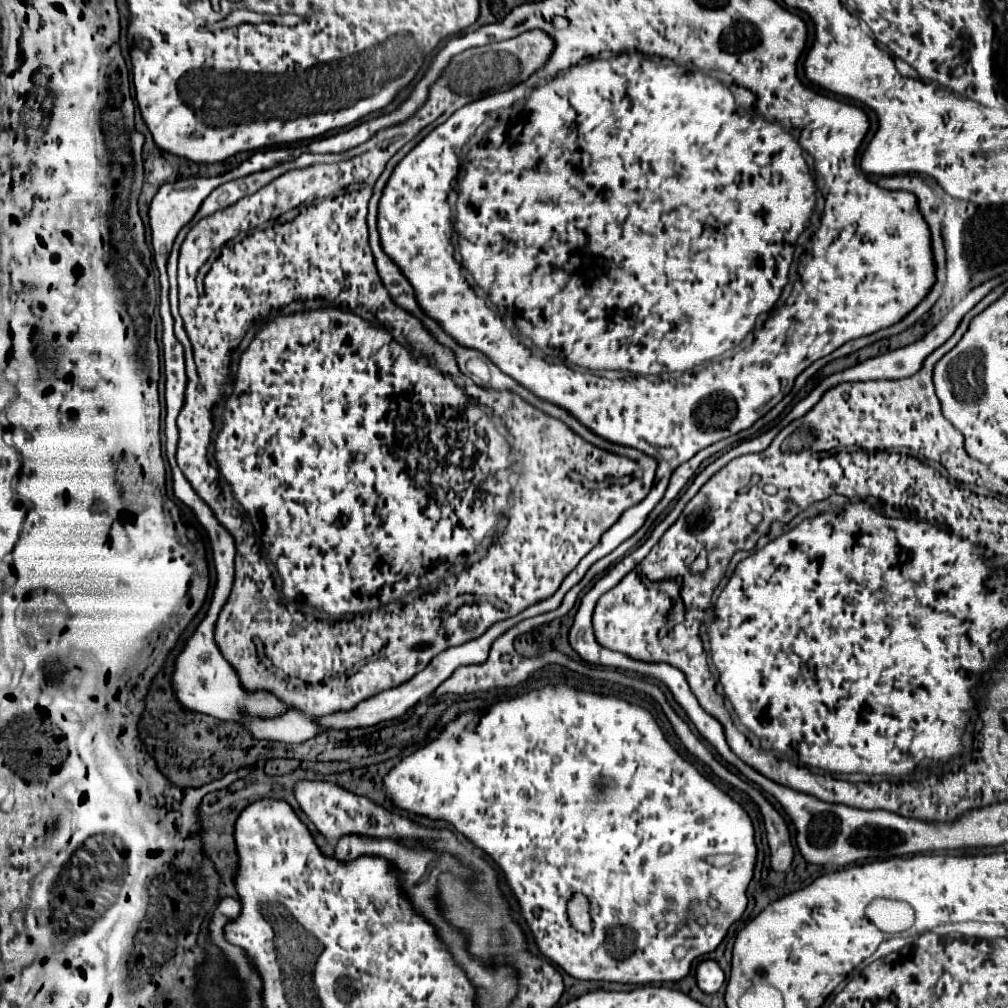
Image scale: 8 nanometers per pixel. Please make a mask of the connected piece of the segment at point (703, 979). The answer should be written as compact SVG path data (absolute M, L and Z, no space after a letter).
M707 959L707 961L701 961L697 965L697 983L699 983L701 991L717 993L721 989L723 981L725 981L725 975L715 961Z

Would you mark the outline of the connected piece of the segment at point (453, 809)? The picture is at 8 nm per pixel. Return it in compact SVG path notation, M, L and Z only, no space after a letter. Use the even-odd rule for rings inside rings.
M565 683L559 685L545 685L533 689L525 695L519 695L509 701L499 701L489 707L489 711L465 711L457 719L443 725L441 733L417 749L415 753L403 757L385 777L383 777L383 791L387 799L407 811L417 813L421 817L433 821L445 821L455 831L459 831L467 841L489 855L503 871L505 881L515 895L521 915L529 925L533 939L547 959L559 965L567 975L583 981L609 981L609 983L625 983L625 985L645 985L651 981L681 981L687 977L691 963L717 949L717 945L725 939L729 927L741 919L747 907L747 887L753 879L755 861L757 861L757 845L755 845L755 829L747 811L731 799L725 791L705 779L689 761L681 759L681 755L671 747L665 739L661 727L657 725L655 717L639 705L633 705L617 695L601 695L591 691L581 691L569 687ZM715 857L715 865L709 861ZM575 891L581 891L591 903L591 917L593 917L593 931L579 933L567 921L567 901ZM707 899L715 899L715 905L707 903ZM677 945L687 949L685 959L677 961L673 951Z

